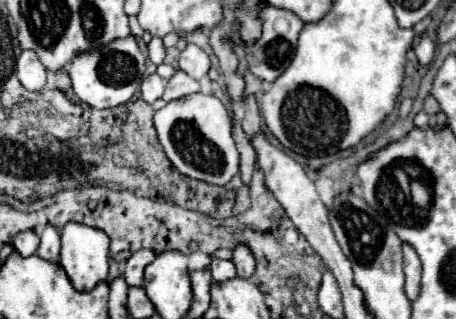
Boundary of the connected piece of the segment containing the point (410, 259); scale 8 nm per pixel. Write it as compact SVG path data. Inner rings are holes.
M403 244L403 260L405 260L405 294L413 302L419 296L421 286L421 262L417 252L409 244Z

